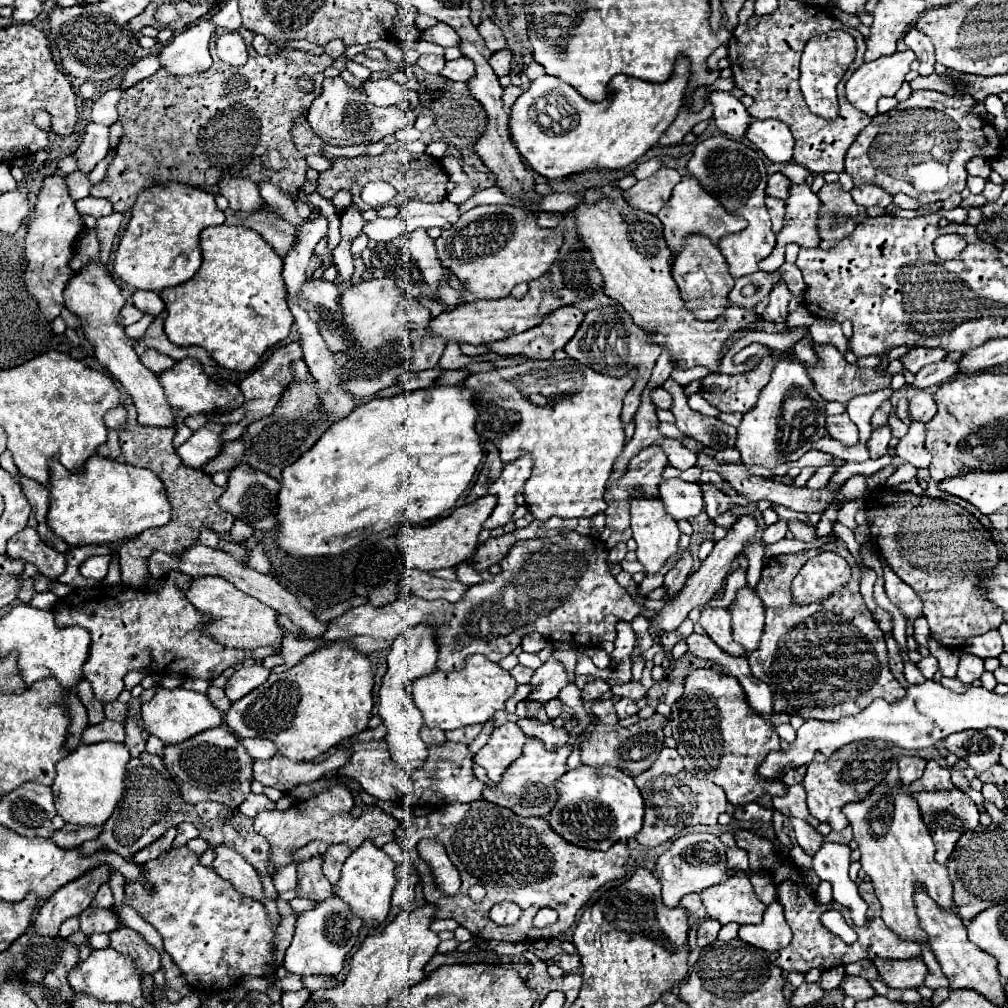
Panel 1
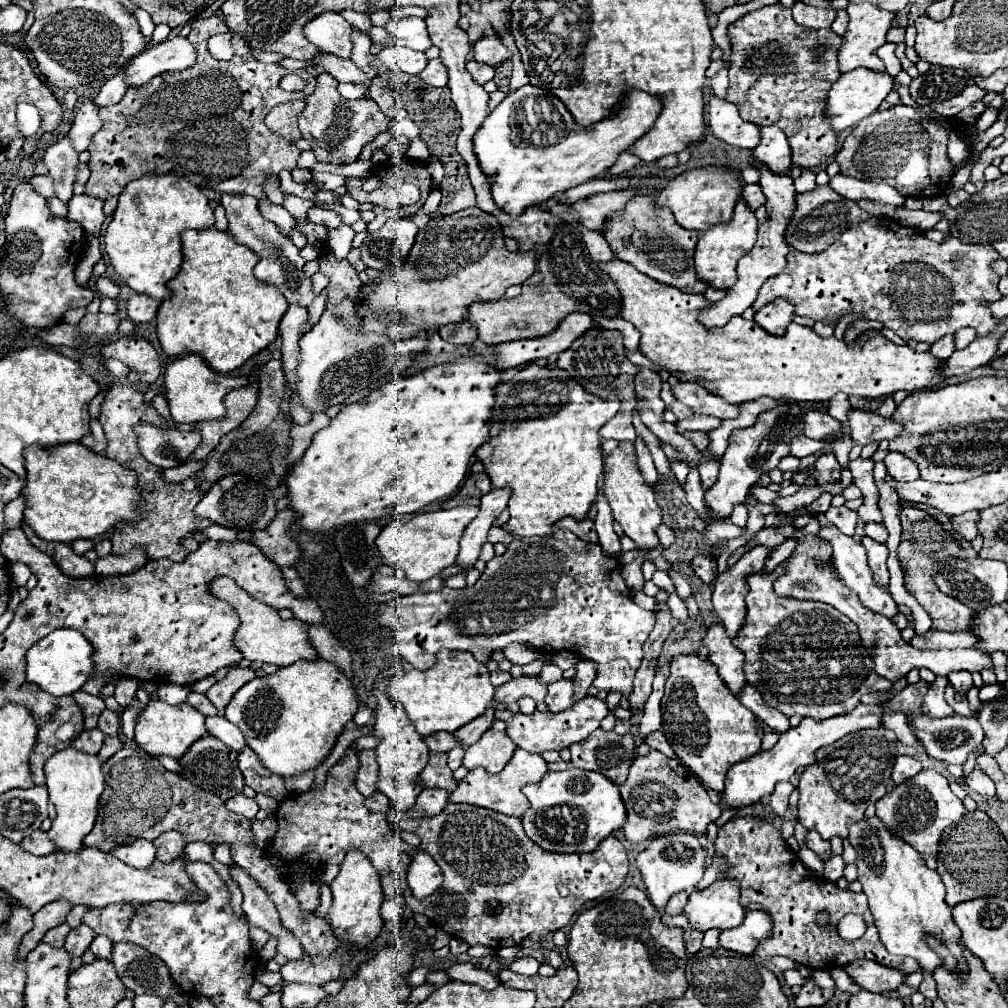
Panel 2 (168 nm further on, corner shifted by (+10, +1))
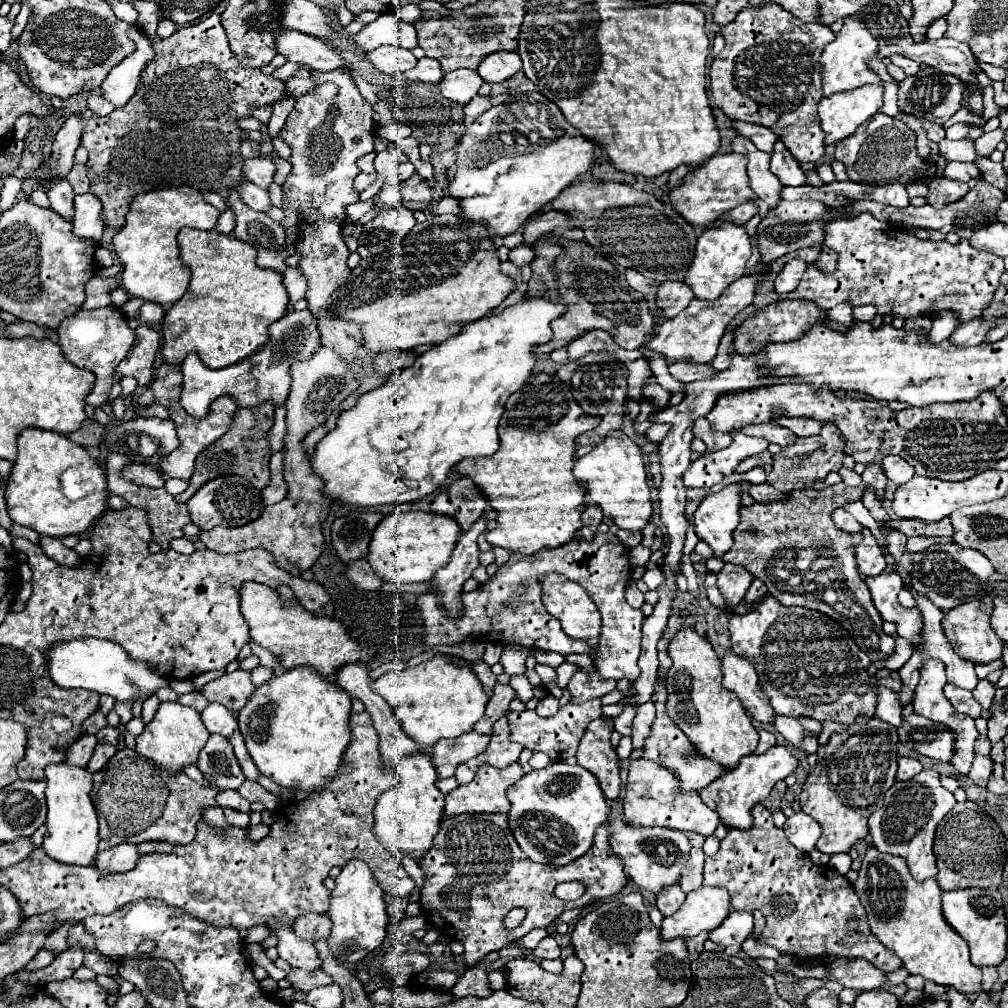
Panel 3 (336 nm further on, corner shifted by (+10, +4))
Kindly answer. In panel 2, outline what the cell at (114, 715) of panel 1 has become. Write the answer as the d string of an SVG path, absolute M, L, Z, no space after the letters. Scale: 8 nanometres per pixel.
M106 709L106 711L100 715L98 729L100 729L104 735L118 735L118 729L120 729L118 713L114 713L114 711L108 711L108 709Z

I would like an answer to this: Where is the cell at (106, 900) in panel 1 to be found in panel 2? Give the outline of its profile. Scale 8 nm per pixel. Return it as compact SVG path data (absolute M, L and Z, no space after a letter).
M76 905L76 907L72 907L72 911L68 913L68 917L66 917L66 923L74 929L74 927L78 927L80 923L82 923L82 915L86 913L86 907L82 907L82 905Z

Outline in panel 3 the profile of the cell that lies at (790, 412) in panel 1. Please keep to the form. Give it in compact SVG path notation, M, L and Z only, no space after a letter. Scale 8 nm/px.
M734 482L724 486L718 492L710 492L702 498L700 506L694 512L694 524L696 524L696 534L700 540L704 540L712 550L714 556L722 556L724 552L728 552L732 548L732 532L738 526L740 520L740 508L742 508L742 482Z

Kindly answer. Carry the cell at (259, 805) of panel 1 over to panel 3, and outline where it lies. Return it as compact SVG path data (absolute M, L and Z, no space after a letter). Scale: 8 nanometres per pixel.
M226 790L226 792L220 792L216 796L216 804L218 806L228 806L228 808L234 808L234 810L240 810L240 812L250 812L250 802L246 798L242 798L236 790Z

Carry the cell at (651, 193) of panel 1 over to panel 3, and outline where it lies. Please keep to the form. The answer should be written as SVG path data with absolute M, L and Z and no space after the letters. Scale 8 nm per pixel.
M544 212L536 218L532 218L524 228L524 242L534 244L544 234L556 234L570 240L582 240L584 232L582 228L568 228L568 214L566 212Z

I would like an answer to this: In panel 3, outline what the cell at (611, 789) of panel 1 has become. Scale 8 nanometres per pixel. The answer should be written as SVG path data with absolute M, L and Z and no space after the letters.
M554 762L550 768L528 772L518 784L510 786L508 800L512 804L508 820L514 838L524 854L542 864L564 866L594 844L596 828L610 820L610 806L598 784L598 778L582 766Z

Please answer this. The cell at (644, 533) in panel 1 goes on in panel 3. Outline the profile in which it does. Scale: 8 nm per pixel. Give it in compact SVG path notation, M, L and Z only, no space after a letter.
M622 430L610 432L606 440L590 454L578 458L574 464L574 476L580 484L584 484L588 496L602 508L604 516L612 518L618 528L640 532L646 524L650 524L652 500L646 466L642 462L642 450Z

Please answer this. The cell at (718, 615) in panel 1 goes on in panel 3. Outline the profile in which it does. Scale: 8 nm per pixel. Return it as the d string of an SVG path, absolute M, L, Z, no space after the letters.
M726 650L722 654L722 686L730 692L734 692L742 706L758 720L758 722L772 722L774 710L770 708L768 698L760 692L758 676L754 670L754 664L750 660L734 654L732 650Z

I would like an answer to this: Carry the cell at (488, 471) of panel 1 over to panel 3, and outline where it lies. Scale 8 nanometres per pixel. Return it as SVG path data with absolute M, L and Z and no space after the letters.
M458 478L454 484L450 484L444 492L440 492L432 504L430 510L438 514L452 514L458 524L462 524L464 532L470 528L470 524L476 522L488 508L486 496L478 492L478 486L472 484L472 478Z

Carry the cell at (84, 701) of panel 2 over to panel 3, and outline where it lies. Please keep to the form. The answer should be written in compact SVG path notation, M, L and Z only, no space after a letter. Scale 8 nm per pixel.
M96 710L86 722L84 722L84 726L82 726L82 732L84 734L96 734L100 728L104 728L106 726L106 716L100 712L100 710Z

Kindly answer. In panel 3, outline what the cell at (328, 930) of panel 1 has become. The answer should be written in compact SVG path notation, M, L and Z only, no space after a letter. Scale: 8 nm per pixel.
M292 968L288 974L290 978L290 984L292 988L296 990L302 990L302 992L308 992L308 988L318 988L318 986L326 986L326 984L332 984L332 978L322 972L322 970L300 970L300 968Z

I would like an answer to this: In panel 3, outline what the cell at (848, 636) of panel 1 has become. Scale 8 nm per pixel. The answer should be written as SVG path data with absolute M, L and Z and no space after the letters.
M766 594L758 604L754 604L754 610L746 614L732 614L730 616L730 640L732 640L732 650L738 656L748 658L760 680L762 692L768 696L774 712L784 714L784 716L810 716L814 720L834 720L842 724L852 724L858 714L874 714L874 704L876 698L872 694L860 696L856 690L860 684L868 682L868 656L862 652L856 642L850 638L850 634L834 620L828 616L822 616L820 612L812 612L806 608L788 608L778 604L778 600L772 594Z

